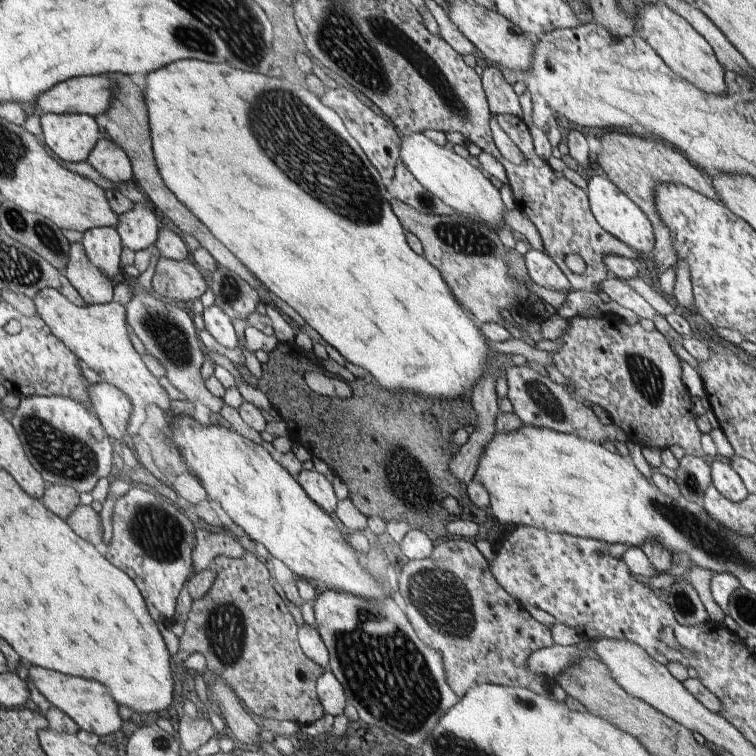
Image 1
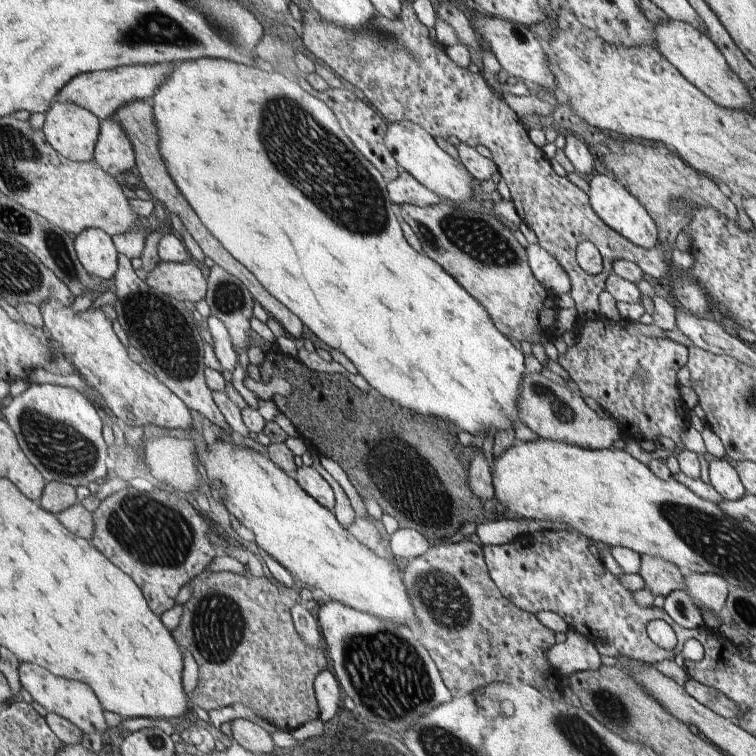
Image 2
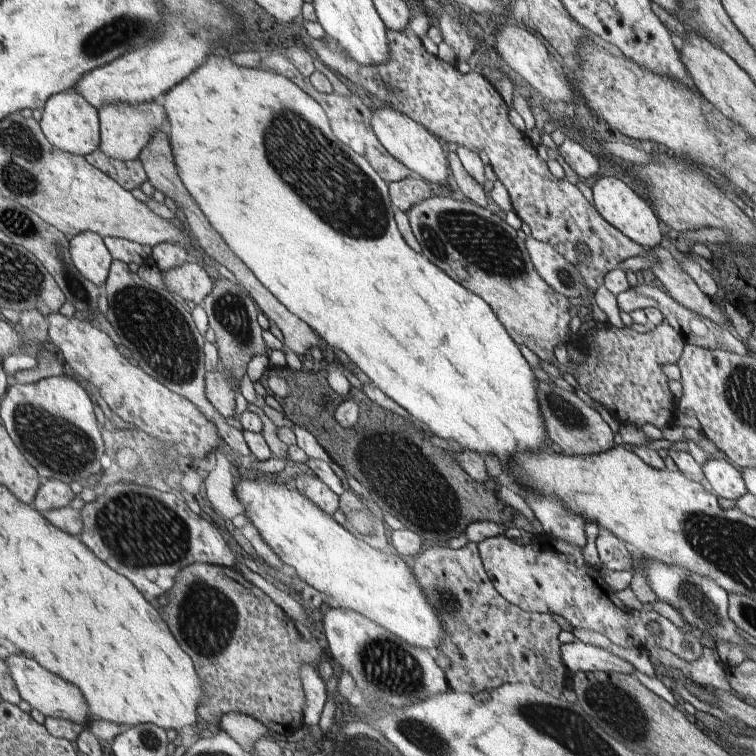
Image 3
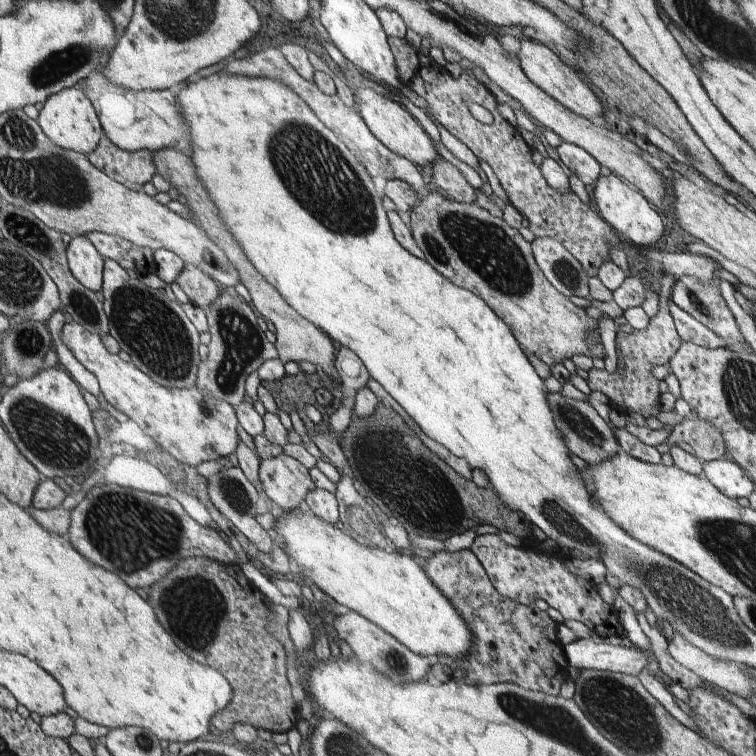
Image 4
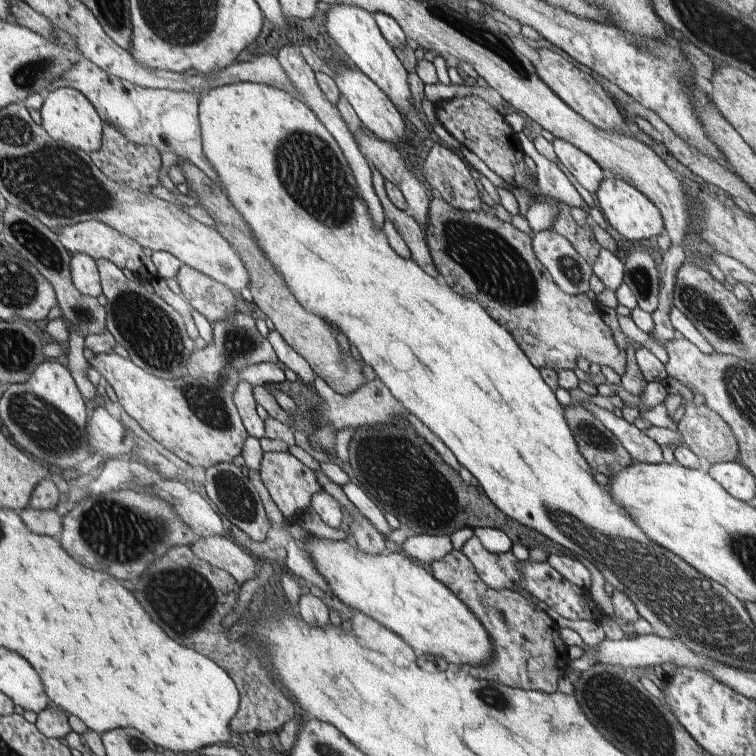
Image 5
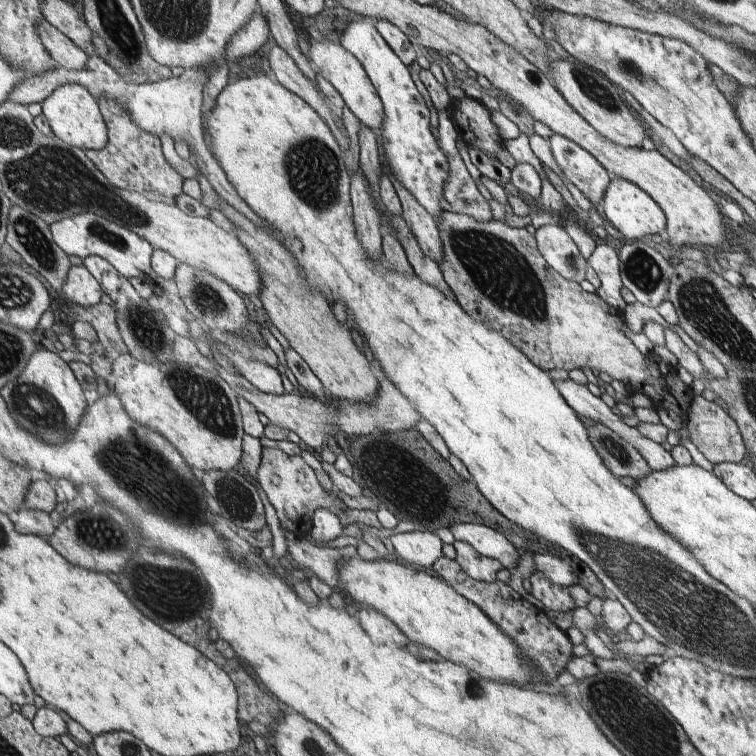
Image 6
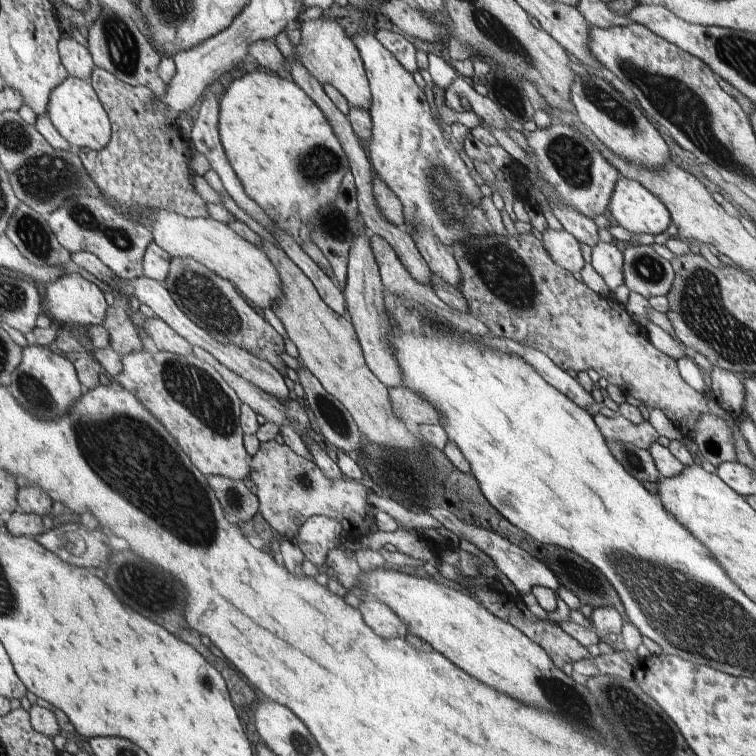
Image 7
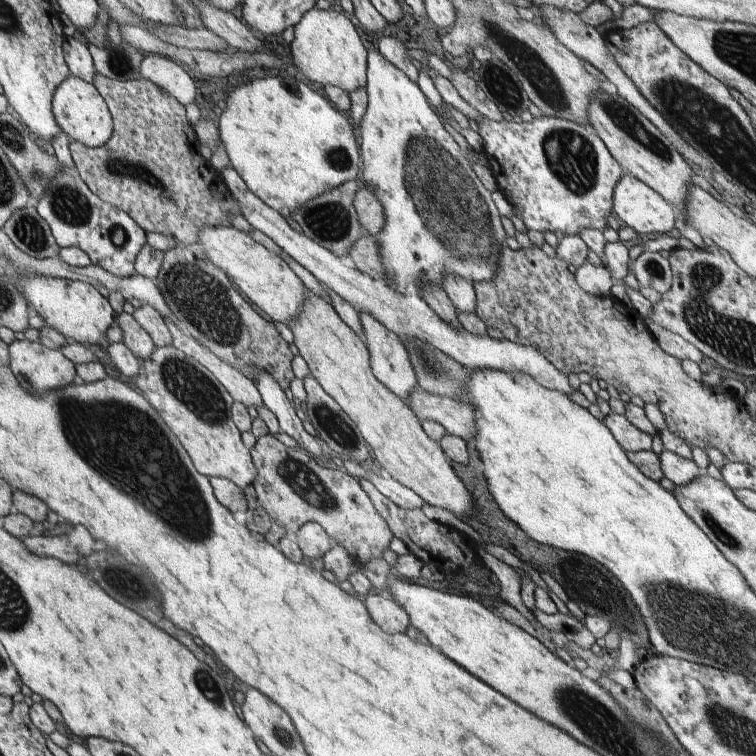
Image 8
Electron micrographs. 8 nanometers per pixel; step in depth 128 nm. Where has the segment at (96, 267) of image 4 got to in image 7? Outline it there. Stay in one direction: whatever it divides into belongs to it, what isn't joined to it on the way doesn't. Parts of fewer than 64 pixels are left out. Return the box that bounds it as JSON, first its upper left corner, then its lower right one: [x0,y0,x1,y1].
[43,274,106,327]

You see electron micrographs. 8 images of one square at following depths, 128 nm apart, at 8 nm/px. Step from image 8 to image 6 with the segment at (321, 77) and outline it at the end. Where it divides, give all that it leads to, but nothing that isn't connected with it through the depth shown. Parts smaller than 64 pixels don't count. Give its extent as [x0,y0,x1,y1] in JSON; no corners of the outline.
[308,39,386,132]

